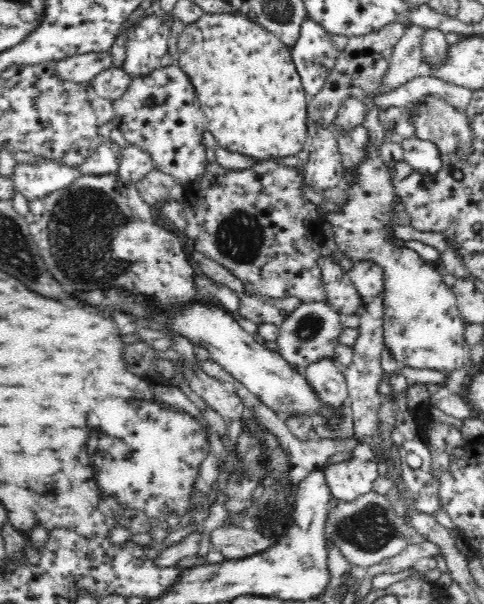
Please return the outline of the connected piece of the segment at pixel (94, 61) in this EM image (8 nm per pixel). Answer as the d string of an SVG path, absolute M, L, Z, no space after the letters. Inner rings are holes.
M110 51L85 53L56 61L56 69L60 78L75 83L90 82L104 69L112 67Z

